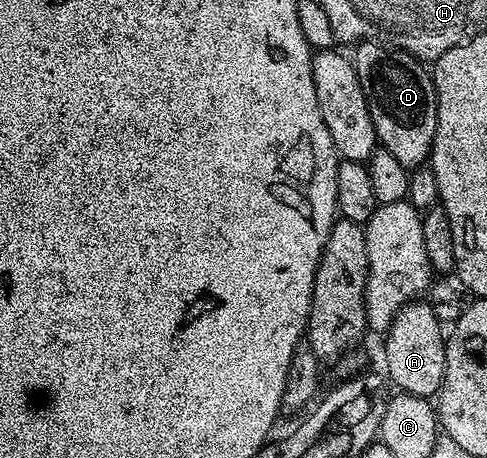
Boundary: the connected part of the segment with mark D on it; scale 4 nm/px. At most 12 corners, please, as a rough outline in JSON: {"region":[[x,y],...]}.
{"region":[[377,39],[353,49],[378,143],[411,170],[436,134],[431,69]]}

